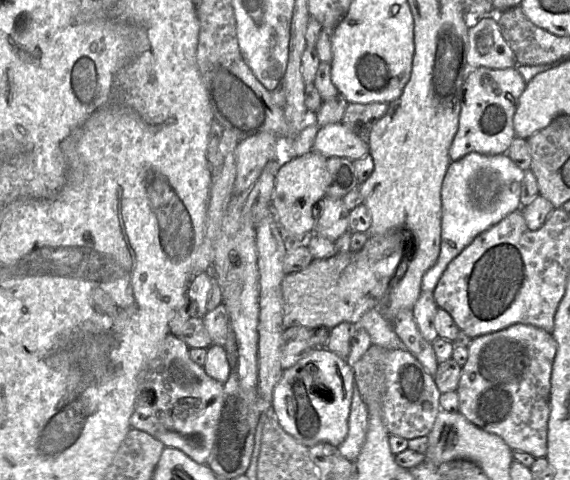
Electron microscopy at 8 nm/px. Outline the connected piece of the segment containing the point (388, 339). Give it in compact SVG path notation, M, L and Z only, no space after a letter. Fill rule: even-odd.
M373 308L367 311L357 323L353 324L365 329L370 335L371 343L374 345L383 348L406 349L380 308Z

